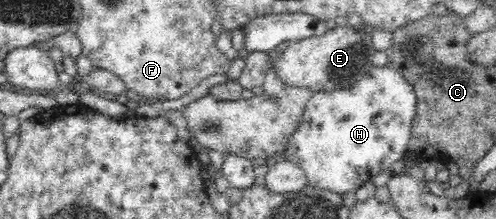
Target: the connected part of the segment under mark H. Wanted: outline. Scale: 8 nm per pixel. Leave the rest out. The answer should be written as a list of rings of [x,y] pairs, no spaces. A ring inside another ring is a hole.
[[[373,65],[360,81],[348,89],[332,94],[312,95],[305,107],[302,123],[290,137],[284,159],[300,166],[312,187],[340,195],[358,191],[364,183],[372,181],[378,173],[390,170],[395,161],[405,157],[416,108],[417,95],[400,72],[386,66]]]

